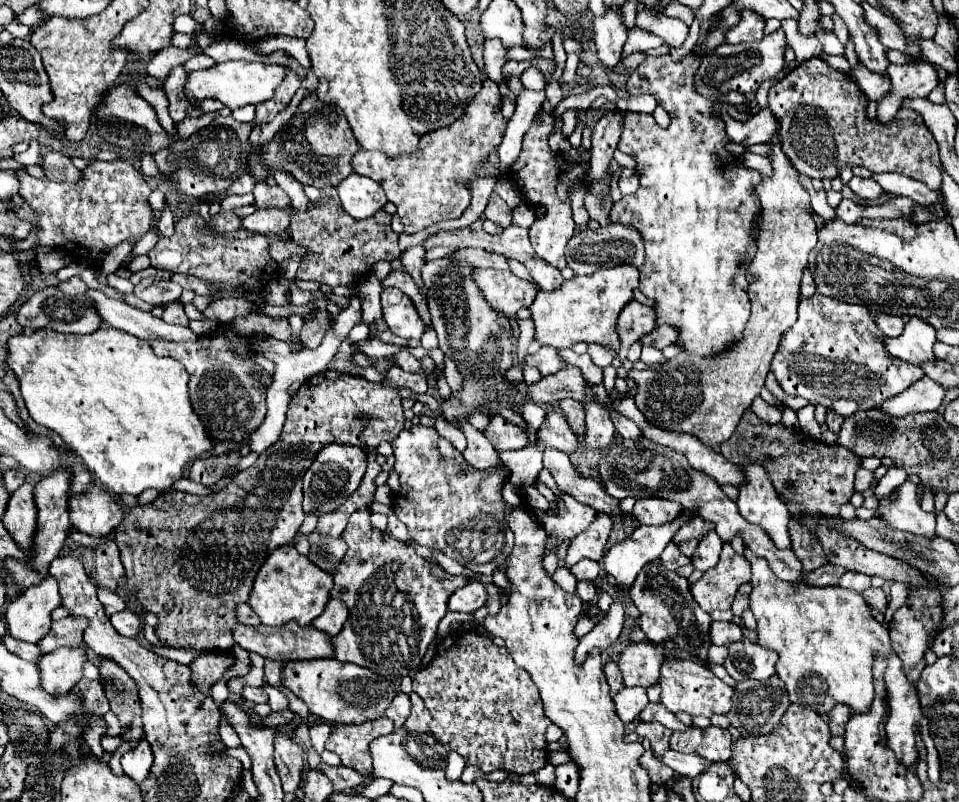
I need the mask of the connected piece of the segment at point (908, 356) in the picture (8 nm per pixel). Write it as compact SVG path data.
M910 318L898 338L886 338L886 350L904 362L920 366L920 360L932 360L936 330L918 318Z

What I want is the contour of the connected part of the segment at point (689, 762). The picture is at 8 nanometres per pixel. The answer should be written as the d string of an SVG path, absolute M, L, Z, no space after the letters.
M668 750L662 756L662 762L668 764L680 776L688 776L688 778L694 778L694 776L702 774L706 770L706 766L710 764L696 754L680 754L680 752L674 752L674 750Z

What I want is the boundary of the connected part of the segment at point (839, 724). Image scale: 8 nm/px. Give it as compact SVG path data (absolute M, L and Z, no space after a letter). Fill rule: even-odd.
M838 704L832 712L830 712L830 732L832 734L844 734L844 726L846 726L846 722L848 722L848 718L850 718L852 714L850 714L850 708L846 708L844 704Z

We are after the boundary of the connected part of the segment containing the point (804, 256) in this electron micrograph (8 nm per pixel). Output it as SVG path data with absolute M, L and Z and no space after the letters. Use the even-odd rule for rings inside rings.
M774 136L768 144L772 176L762 176L762 182L754 188L762 216L756 230L758 250L748 264L748 296L752 312L744 326L742 340L722 356L702 358L678 354L656 370L628 370L628 376L632 376L638 384L636 404L648 422L666 430L690 432L706 446L716 446L728 440L742 414L760 394L782 334L796 322L802 270L808 264L808 254L816 246L818 238L808 190L800 184L798 172L792 168L788 156L784 156L778 136Z

